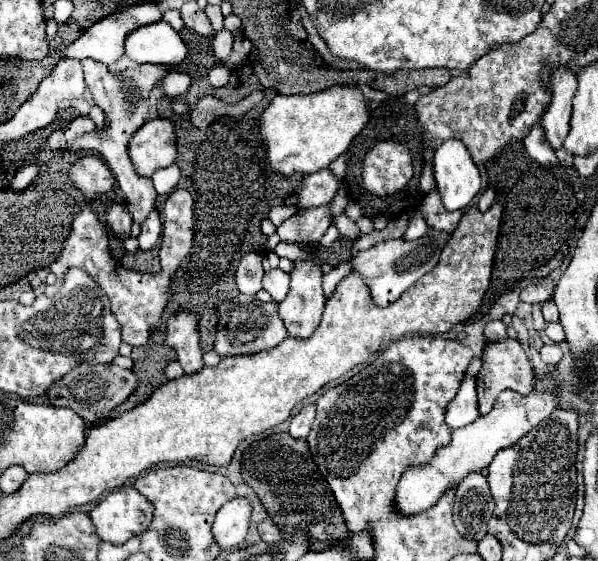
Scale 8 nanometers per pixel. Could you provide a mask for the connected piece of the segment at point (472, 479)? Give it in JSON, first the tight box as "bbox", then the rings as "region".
{"bbox":[454,472,494,540],"region":[[[472,472],[456,490],[454,524],[458,532],[472,540],[482,540],[492,512],[494,498],[490,496],[488,478],[484,472]]]}

